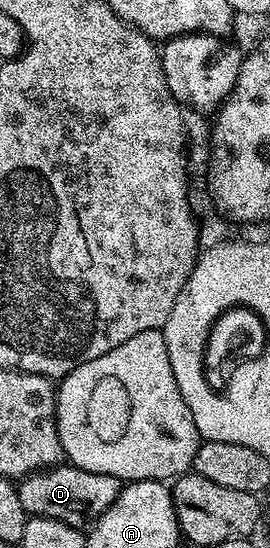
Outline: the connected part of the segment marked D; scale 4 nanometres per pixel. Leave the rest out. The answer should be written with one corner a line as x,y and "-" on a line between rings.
69,462
59,463
53,468
44,468
17,481
20,503
27,517
43,516
56,518
73,528
89,529
116,502
124,487
123,481
112,474
96,474
92,470
78,468

